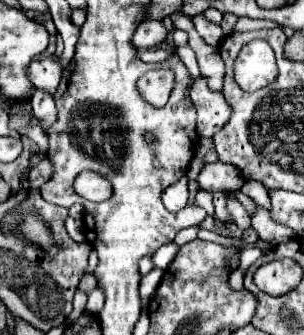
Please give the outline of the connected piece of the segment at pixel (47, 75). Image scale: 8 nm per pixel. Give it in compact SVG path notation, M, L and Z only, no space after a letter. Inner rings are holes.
M53 54L43 60L33 60L29 66L29 78L35 84L35 88L53 94L61 80L61 56Z

